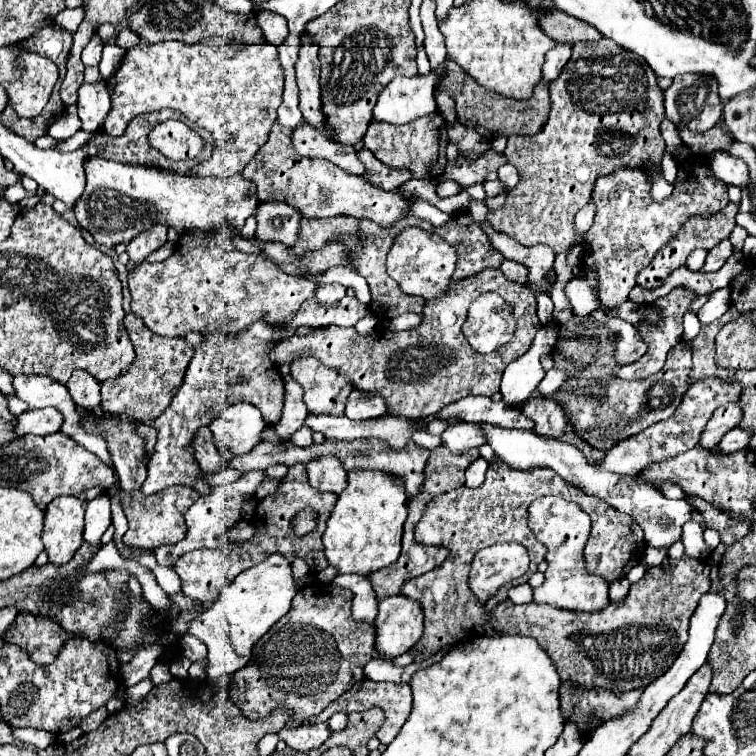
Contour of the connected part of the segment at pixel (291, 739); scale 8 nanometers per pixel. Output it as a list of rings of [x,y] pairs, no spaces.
[[[304,724],[296,728],[282,728],[278,732],[280,740],[284,740],[296,752],[310,752],[322,746],[330,734],[332,730],[328,724]]]

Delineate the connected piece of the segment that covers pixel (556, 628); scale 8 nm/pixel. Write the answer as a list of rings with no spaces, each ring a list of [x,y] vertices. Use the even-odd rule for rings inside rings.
[[[684,554],[680,560],[666,558],[660,566],[650,568],[640,582],[630,586],[620,606],[610,602],[604,610],[590,614],[536,602],[518,606],[504,600],[490,610],[488,624],[498,634],[528,634],[536,638],[562,680],[570,678],[578,686],[606,686],[606,690],[626,692],[646,688],[674,664],[688,640],[692,610],[708,586],[708,564]]]

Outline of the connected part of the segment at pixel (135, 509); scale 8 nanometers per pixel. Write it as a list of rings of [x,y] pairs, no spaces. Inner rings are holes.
[[[178,486],[178,488],[168,488],[164,492],[144,496],[140,490],[134,490],[132,494],[122,492],[120,502],[122,510],[128,520],[128,532],[124,534],[124,544],[126,546],[146,546],[146,548],[158,548],[162,544],[176,544],[186,536],[186,524],[184,524],[184,514],[192,506],[192,502],[198,500],[198,492]]]

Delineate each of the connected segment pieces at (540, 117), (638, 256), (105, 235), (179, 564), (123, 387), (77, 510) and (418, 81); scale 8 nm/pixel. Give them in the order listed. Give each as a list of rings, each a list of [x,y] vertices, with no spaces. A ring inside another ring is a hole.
[[[450,68],[442,82],[442,90],[446,90],[456,100],[458,122],[470,130],[476,130],[488,142],[494,142],[498,136],[538,134],[550,112],[550,94],[548,94],[548,84],[544,80],[540,80],[534,86],[534,92],[528,100],[514,100],[514,98],[506,98],[494,90],[488,90],[484,86],[478,86],[478,82],[474,82],[474,78],[470,78],[464,70]]]
[[[690,154],[688,160],[678,164],[678,176],[674,180],[674,190],[672,196],[656,202],[650,196],[650,180],[646,178],[646,172],[642,168],[622,168],[616,170],[614,174],[606,176],[606,178],[598,178],[596,186],[594,186],[594,194],[592,200],[596,204],[596,218],[592,228],[586,232],[584,238],[584,254],[582,254],[582,266],[590,268],[596,272],[598,276],[598,296],[602,300],[604,306],[620,306],[624,300],[628,300],[628,292],[636,286],[636,276],[638,272],[652,262],[652,258],[656,256],[656,252],[666,246],[666,242],[682,228],[682,224],[692,218],[692,216],[700,216],[700,218],[710,218],[714,214],[718,214],[722,208],[728,206],[728,186],[724,182],[720,182],[710,166],[710,156],[702,156],[702,154]]]
[[[86,158],[84,172],[86,186],[84,194],[74,204],[74,216],[78,224],[106,248],[128,244],[134,234],[148,230],[156,222],[184,224],[184,232],[188,232],[196,228],[216,230],[224,220],[228,220],[236,234],[240,234],[244,220],[252,216],[254,208],[260,204],[256,184],[242,176],[194,178],[170,170],[110,162],[106,158]]]
[[[294,464],[288,468],[288,474],[286,478],[280,480],[278,484],[278,490],[270,496],[266,496],[264,500],[258,502],[256,506],[256,512],[252,516],[252,526],[256,528],[256,534],[252,536],[252,540],[248,542],[242,542],[242,544],[226,544],[222,548],[216,548],[216,550],[210,550],[210,548],[200,548],[200,550],[192,550],[188,554],[182,554],[174,564],[172,568],[178,572],[178,576],[182,578],[182,592],[188,596],[188,598],[194,598],[194,600],[200,600],[204,604],[212,604],[218,594],[244,570],[248,570],[250,566],[256,566],[258,562],[266,560],[270,554],[282,554],[290,564],[294,562],[294,558],[302,558],[310,572],[316,574],[320,570],[324,570],[328,566],[328,560],[324,556],[324,546],[322,546],[322,534],[324,534],[324,528],[326,528],[326,520],[330,518],[330,512],[334,508],[338,500],[338,494],[332,494],[332,492],[320,492],[320,490],[314,490],[310,484],[308,484],[308,478],[306,478],[306,468],[304,464]],[[300,508],[314,508],[318,510],[318,528],[302,538],[296,538],[294,534],[294,528],[292,528],[292,516],[300,510]]]
[[[132,312],[124,316],[124,328],[134,344],[136,362],[122,378],[114,382],[106,382],[100,388],[102,408],[114,414],[128,414],[140,422],[154,422],[170,404],[172,396],[178,392],[184,380],[184,372],[194,354],[194,348],[184,342],[184,338],[168,338],[158,336],[146,328],[146,324],[134,316]]]
[[[62,496],[50,502],[44,516],[44,552],[56,566],[72,560],[82,546],[84,530],[84,502],[78,498]]]
[[[430,72],[424,78],[420,78],[420,76],[414,76],[414,78],[394,78],[382,90],[382,94],[380,94],[378,102],[376,102],[374,120],[382,120],[382,122],[388,122],[388,124],[406,124],[406,122],[410,122],[414,118],[426,116],[428,110],[430,110],[430,104],[432,104],[432,112],[434,112],[434,102],[430,102],[430,96],[434,94],[434,84],[436,84],[434,72]]]

